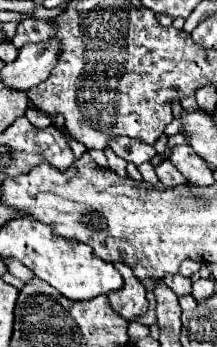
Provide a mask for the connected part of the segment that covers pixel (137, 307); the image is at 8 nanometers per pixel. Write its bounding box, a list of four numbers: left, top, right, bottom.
[109,265,147,321]

